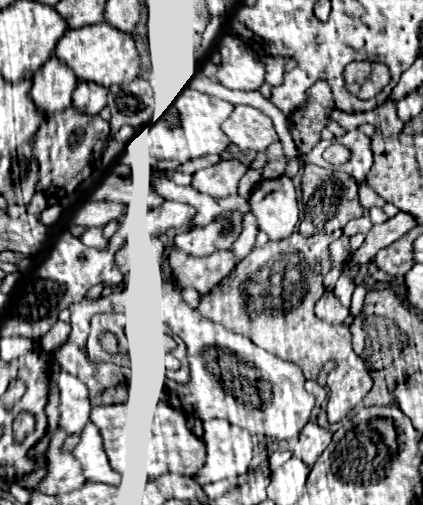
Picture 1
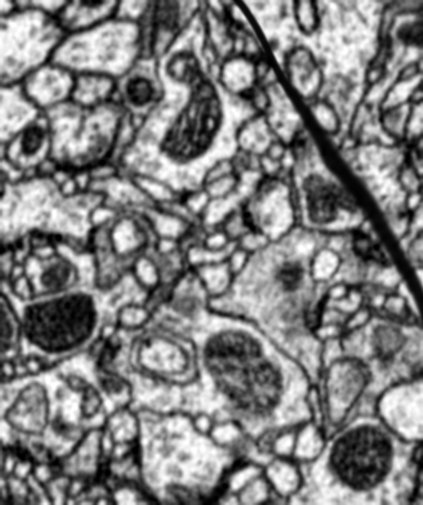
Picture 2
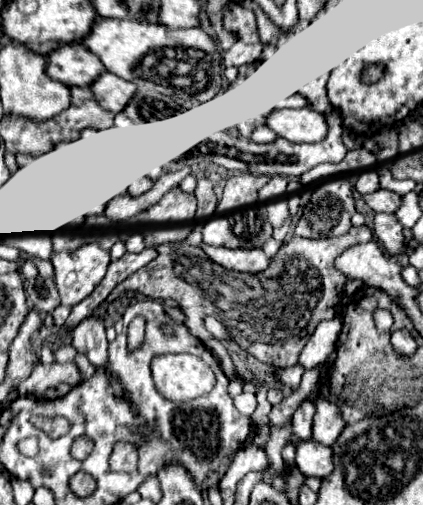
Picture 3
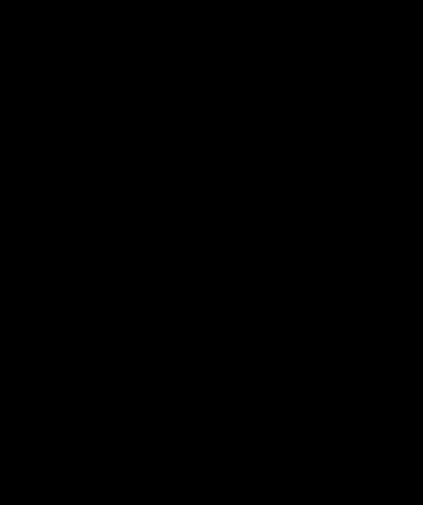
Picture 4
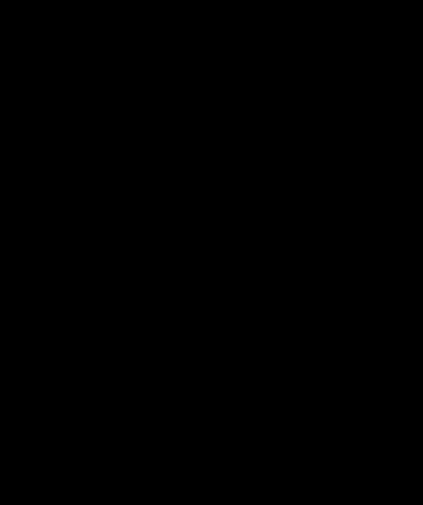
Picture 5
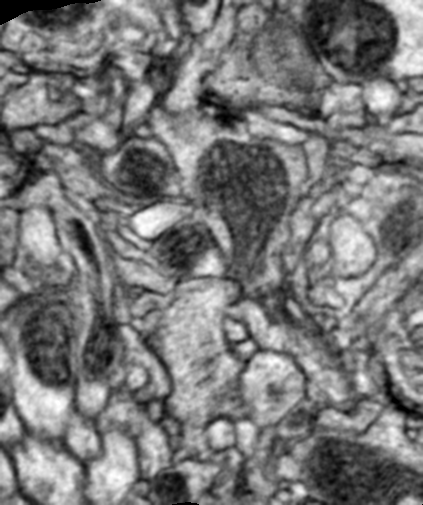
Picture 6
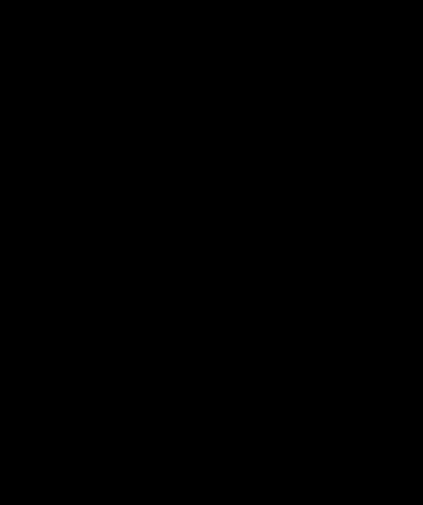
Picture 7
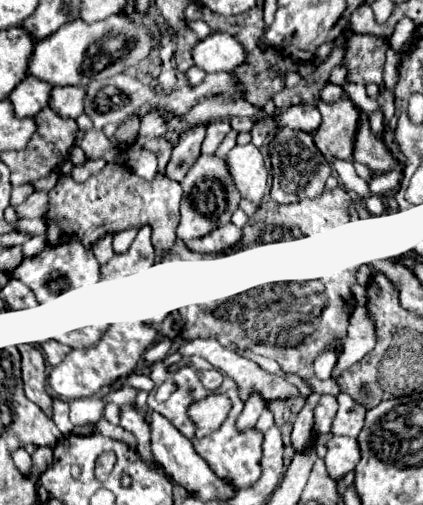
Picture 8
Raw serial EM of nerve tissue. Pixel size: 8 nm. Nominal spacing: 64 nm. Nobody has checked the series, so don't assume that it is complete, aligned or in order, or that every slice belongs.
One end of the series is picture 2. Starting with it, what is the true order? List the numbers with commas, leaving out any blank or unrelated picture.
2, 1, 8, 6, 3

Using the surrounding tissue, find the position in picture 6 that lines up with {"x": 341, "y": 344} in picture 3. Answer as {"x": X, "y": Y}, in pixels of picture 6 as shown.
{"x": 263, "y": 105}

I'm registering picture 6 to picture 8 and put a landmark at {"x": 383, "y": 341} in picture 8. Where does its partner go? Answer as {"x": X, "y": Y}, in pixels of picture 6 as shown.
{"x": 257, "y": 86}

